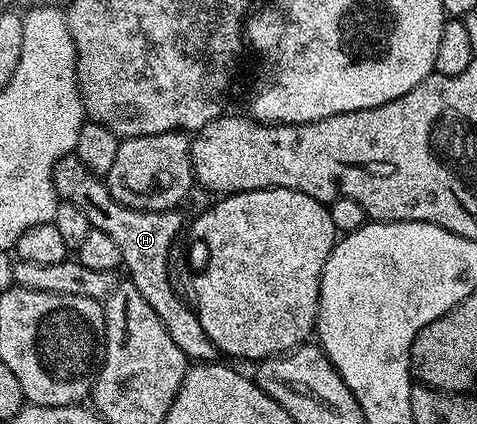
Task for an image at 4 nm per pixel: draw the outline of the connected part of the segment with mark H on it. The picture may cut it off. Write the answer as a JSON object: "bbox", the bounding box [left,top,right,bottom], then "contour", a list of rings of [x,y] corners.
{"bbox":[54,155,218,362],"contour":[[[75,155],[64,156],[54,166],[54,190],[61,201],[66,204],[78,206],[82,214],[94,228],[110,234],[118,250],[122,250],[122,265],[128,268],[127,279],[150,302],[154,314],[162,318],[162,326],[166,326],[170,338],[174,338],[178,350],[192,362],[212,362],[217,359],[218,353],[214,342],[202,330],[202,322],[196,317],[195,311],[190,307],[189,301],[183,300],[181,293],[170,282],[168,277],[168,255],[173,244],[177,243],[176,236],[185,227],[184,220],[179,211],[170,212],[143,212],[122,206],[110,194],[107,183],[96,173],[91,172],[85,164]]]}

